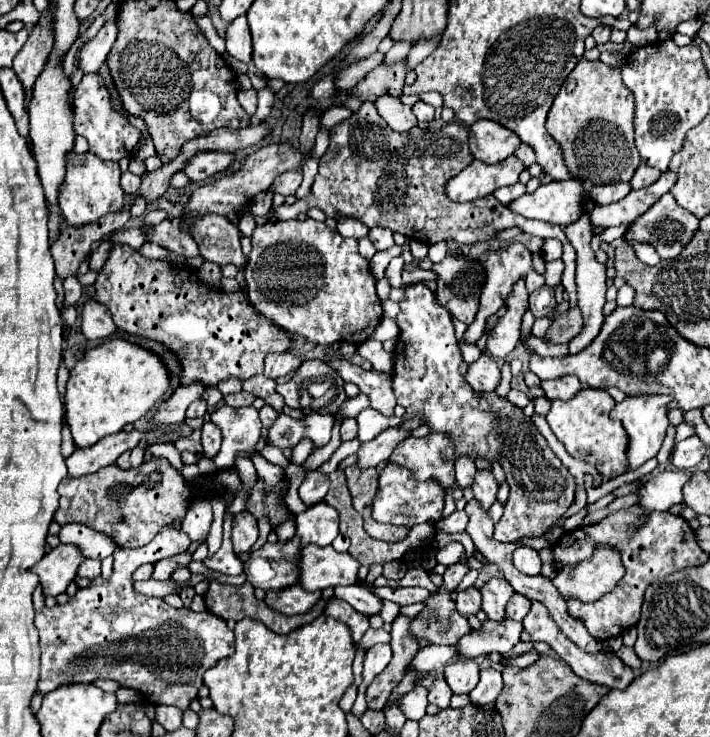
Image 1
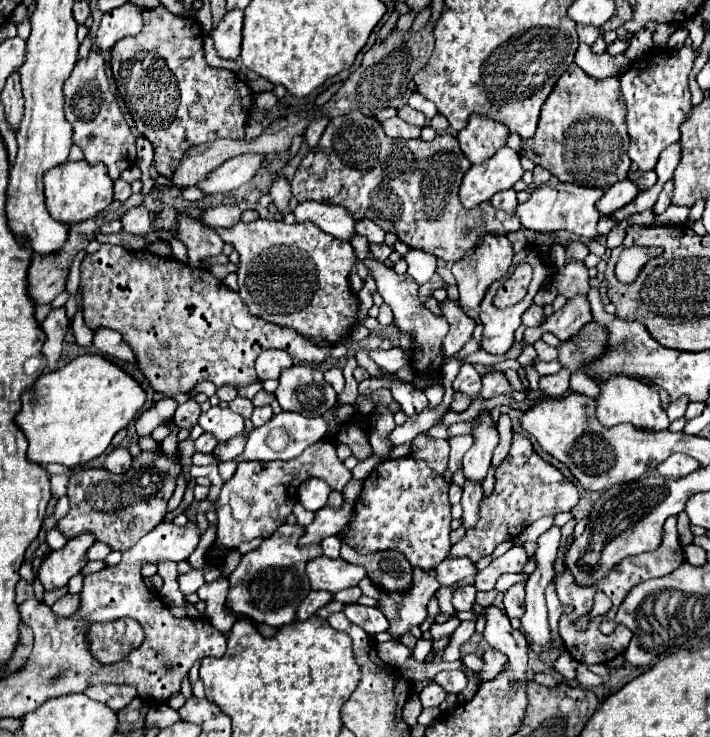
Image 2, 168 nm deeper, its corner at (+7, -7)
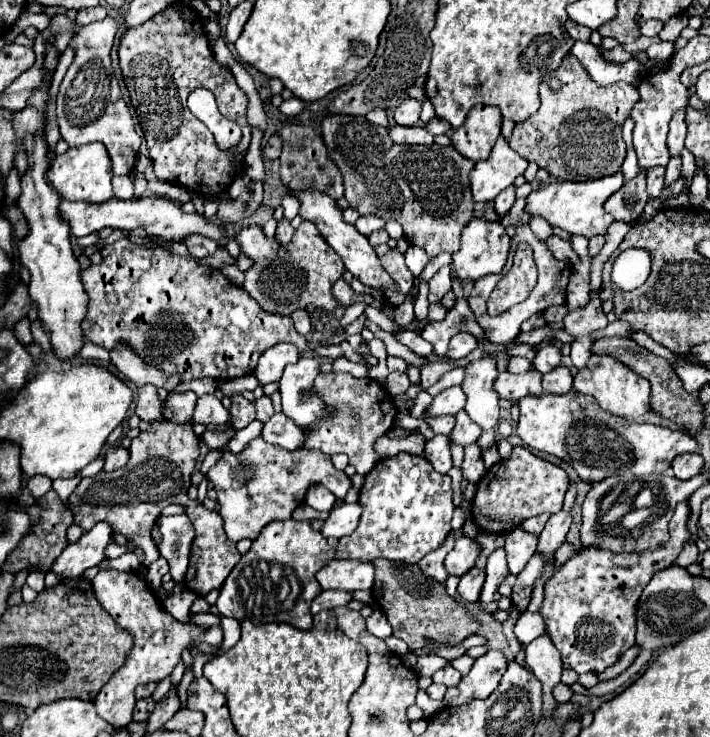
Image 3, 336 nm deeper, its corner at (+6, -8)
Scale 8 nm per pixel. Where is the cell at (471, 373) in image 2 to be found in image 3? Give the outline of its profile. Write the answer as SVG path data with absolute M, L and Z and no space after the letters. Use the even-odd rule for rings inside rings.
M483 356L479 360L473 360L465 366L465 380L463 380L463 392L467 396L465 410L469 412L471 420L477 422L483 430L477 444L481 444L483 450L487 450L491 444L495 444L495 428L499 420L499 396L493 392L493 380L497 380L499 370L495 358Z

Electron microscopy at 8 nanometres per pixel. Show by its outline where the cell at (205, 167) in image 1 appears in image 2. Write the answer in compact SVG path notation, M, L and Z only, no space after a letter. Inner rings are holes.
M252 153L232 157L224 161L220 167L216 167L216 171L212 171L212 175L204 179L204 183L198 183L198 189L202 189L204 193L228 193L232 189L238 189L242 183L252 179L262 159L264 155Z

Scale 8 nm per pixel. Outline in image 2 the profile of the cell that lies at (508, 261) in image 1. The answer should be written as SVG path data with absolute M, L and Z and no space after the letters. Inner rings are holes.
M486 235L472 251L468 251L462 259L458 259L452 267L452 273L456 277L456 285L460 291L460 307L468 311L478 309L488 287L510 271L512 257L514 257L512 243L504 235Z

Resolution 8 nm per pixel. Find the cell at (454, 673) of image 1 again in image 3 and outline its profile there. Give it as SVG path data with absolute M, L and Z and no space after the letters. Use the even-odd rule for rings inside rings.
M447 664L445 668L441 668L433 674L433 682L445 684L445 686L455 686L459 680L461 680L461 674L451 664Z

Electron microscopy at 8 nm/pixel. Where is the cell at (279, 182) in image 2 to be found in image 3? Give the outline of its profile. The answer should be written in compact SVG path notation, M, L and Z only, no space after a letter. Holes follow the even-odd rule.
M281 220L281 222L277 224L277 234L275 234L275 238L277 238L277 242L281 242L283 246L291 242L293 234L295 234L295 228L293 228L287 220Z

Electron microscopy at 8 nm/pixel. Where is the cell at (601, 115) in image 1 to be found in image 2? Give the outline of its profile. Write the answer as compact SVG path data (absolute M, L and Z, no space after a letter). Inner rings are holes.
M572 63L544 101L536 135L524 141L522 149L528 159L548 169L562 183L608 189L624 181L630 171L628 143L626 105L618 77L596 81Z

